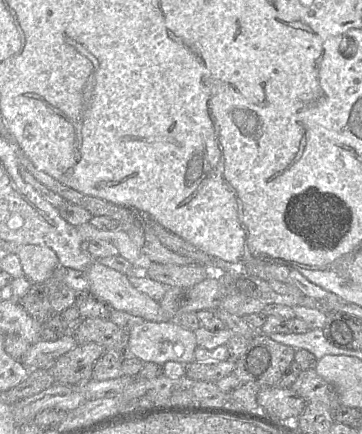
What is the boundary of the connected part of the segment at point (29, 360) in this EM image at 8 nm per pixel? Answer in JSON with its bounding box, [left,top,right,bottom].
[20,333,77,370]

